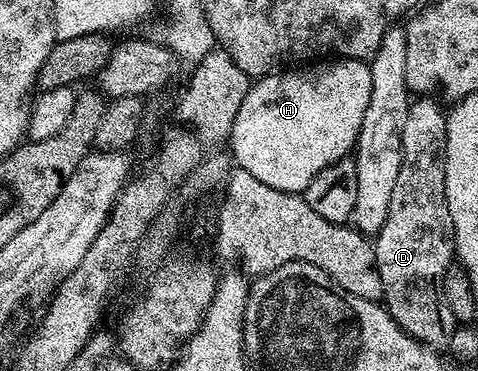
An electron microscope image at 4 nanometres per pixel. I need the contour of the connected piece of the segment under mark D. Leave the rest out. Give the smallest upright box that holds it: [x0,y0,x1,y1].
[373,97,457,349]

